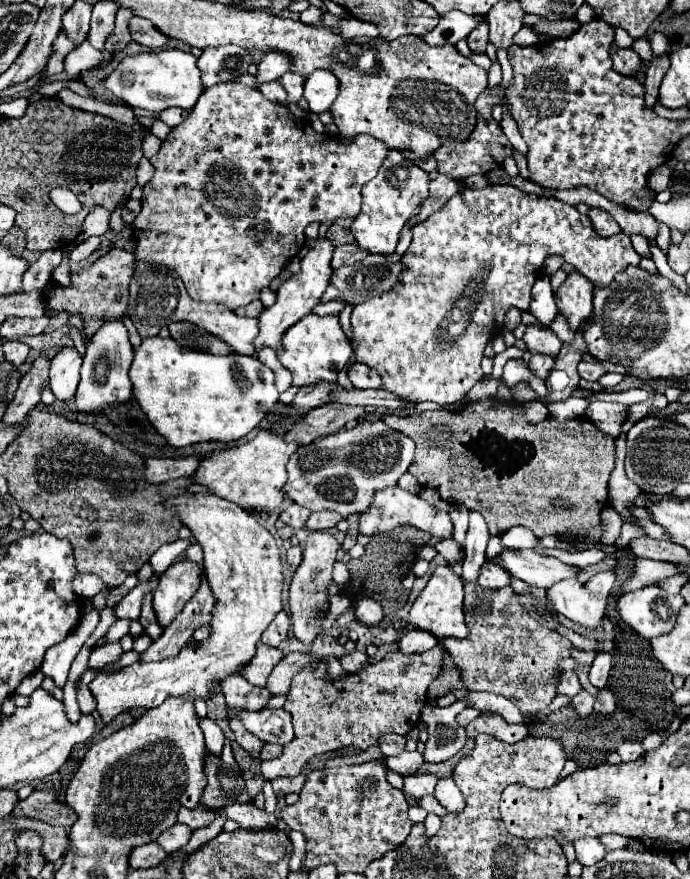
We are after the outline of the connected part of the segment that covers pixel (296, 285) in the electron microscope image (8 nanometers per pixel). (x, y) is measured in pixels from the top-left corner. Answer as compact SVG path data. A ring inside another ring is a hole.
M327 238L317 240L315 248L309 250L305 254L305 258L301 260L301 272L295 274L295 276L291 276L287 282L283 282L279 286L279 290L277 290L277 302L271 308L265 308L261 312L261 316L257 318L259 320L259 340L255 340L255 348L261 348L261 346L279 348L279 340L281 340L283 332L289 326L293 326L297 320L301 320L303 316L307 316L311 312L311 308L319 304L321 294L325 292L325 288L329 284L329 278L333 274L333 270L331 270L333 250L335 250L335 246Z

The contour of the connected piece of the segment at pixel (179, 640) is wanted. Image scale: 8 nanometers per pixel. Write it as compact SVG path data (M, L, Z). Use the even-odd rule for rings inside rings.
M203 574L195 596L185 604L185 608L173 620L173 624L167 630L163 630L163 636L151 642L151 646L141 654L141 662L159 662L177 656L179 650L191 640L193 630L211 622L215 606L217 606L217 598L213 596L207 584L207 576Z

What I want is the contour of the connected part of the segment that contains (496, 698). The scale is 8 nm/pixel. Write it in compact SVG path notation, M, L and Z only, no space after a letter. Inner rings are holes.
M455 690L455 698L457 700L465 700L469 706L485 712L495 712L499 716L503 716L505 720L509 720L511 724L519 724L523 722L521 712L515 708L513 702L509 702L507 698L499 696L499 694L491 694L491 692L469 692L465 694L465 690Z

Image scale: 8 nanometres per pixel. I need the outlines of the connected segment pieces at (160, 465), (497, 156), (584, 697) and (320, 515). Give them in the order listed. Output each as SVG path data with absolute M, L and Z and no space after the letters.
M187 456L187 458L147 458L145 460L145 476L151 484L161 484L179 476L191 476L197 470L199 456Z
M499 86L491 88L491 90L487 88L487 92L483 92L483 96L479 96L479 100L475 102L479 120L477 120L475 132L471 134L471 140L467 140L467 144L445 144L443 148L439 148L435 152L441 174L445 174L449 178L467 178L473 174L487 174L489 170L501 166L507 156L511 156L511 144L509 144L507 136L503 134L501 126L491 116L491 108L499 104L499 98L501 98Z
M581 690L579 698L573 698L571 704L575 706L575 710L577 710L579 716L589 716L589 714L593 712L593 700L595 700L595 698L593 698L587 690Z
M317 512L317 514L309 516L309 520L305 522L305 528L309 528L309 530L329 530L339 520L341 520L341 516L335 516L331 512Z

